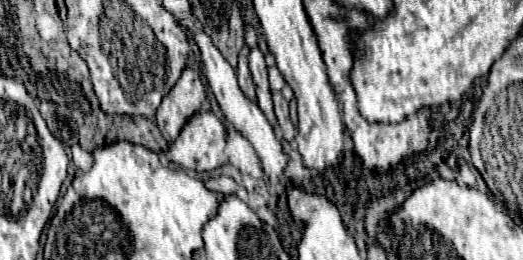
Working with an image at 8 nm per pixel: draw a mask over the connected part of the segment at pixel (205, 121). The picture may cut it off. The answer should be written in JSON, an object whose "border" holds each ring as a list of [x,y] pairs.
{"border":[[[199,111],[193,117],[189,117],[189,121],[181,129],[179,137],[169,145],[165,155],[169,161],[181,165],[183,169],[213,171],[213,169],[227,163],[227,155],[223,149],[225,149],[225,127],[223,127],[223,123],[211,111]]]}

